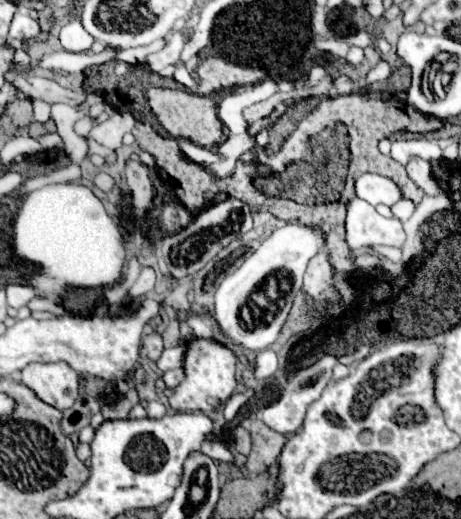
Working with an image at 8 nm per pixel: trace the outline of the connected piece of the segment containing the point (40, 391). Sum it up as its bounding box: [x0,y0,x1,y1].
[22,363,80,411]

